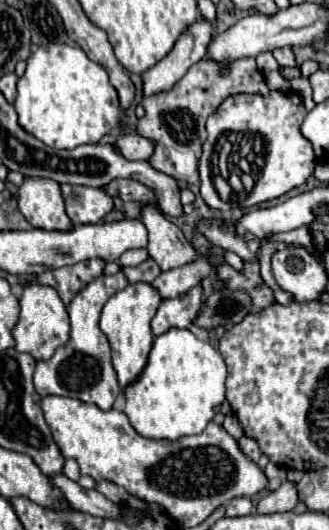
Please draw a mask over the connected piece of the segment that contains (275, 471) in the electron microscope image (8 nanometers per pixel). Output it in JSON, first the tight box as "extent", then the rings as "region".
{"extent":[266,463,286,491],"region":[[[268,463],[266,465],[266,475],[270,477],[270,485],[268,485],[268,491],[274,491],[282,481],[286,481],[286,471],[280,467],[280,465],[276,465],[276,463]]]}

